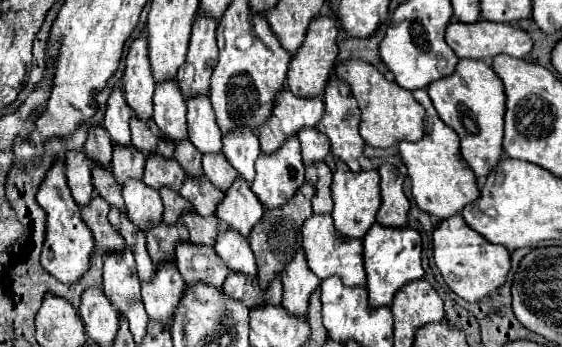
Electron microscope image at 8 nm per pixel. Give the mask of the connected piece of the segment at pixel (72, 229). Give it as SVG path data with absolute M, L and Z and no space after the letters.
M56 160L52 164L52 168L46 172L46 176L36 192L36 200L46 212L46 240L42 246L40 264L44 266L44 270L48 270L60 282L72 284L88 272L90 254L94 250L94 236L92 236L90 228L86 226L86 222L82 220L80 208L70 194L70 188L68 188L66 176L64 176L64 162L62 160Z

